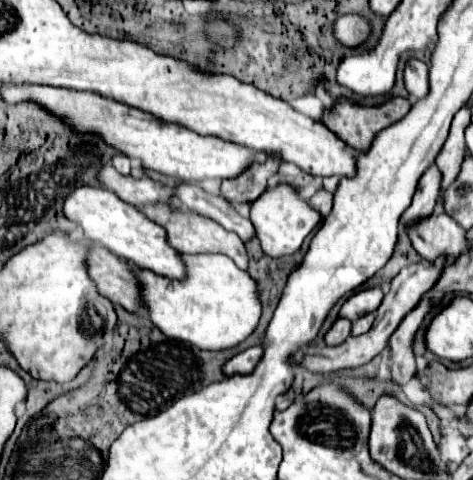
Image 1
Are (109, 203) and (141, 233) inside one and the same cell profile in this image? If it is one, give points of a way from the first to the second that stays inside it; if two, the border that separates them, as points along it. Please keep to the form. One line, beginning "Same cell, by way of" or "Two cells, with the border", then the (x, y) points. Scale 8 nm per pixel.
Same cell, by way of (120, 223)

